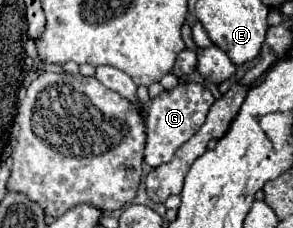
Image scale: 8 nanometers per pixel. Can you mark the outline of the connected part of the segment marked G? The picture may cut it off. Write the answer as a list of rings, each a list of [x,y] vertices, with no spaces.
[[[180,83],[172,91],[162,91],[162,95],[154,97],[146,109],[148,111],[148,117],[146,117],[148,141],[146,141],[144,161],[150,167],[168,163],[178,151],[178,147],[186,143],[202,127],[212,103],[214,103],[212,93],[200,83]]]

